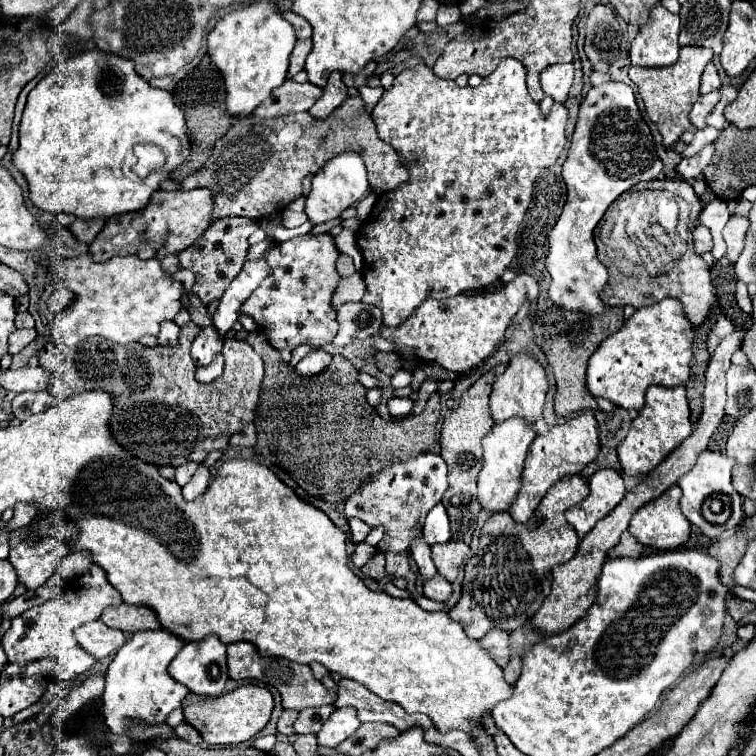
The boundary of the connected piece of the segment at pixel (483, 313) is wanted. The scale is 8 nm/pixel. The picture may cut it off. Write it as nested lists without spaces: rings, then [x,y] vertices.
[[[519,273],[497,293],[457,295],[439,301],[427,299],[415,309],[415,315],[411,315],[403,325],[397,327],[391,341],[401,351],[413,353],[423,363],[435,361],[449,371],[465,373],[495,351],[497,343],[503,339],[507,325],[511,323],[523,301],[535,301],[537,293],[537,281],[527,273]]]

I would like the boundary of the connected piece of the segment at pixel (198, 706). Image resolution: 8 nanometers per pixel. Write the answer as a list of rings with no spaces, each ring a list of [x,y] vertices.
[[[243,685],[231,693],[219,695],[215,699],[205,699],[183,709],[185,723],[195,727],[203,741],[213,745],[239,745],[253,739],[267,723],[273,711],[273,695],[257,685]]]

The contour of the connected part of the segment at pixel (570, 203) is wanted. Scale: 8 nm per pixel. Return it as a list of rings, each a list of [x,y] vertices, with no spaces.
[[[615,81],[591,87],[581,103],[577,127],[563,163],[567,201],[559,221],[549,233],[549,255],[545,267],[551,275],[551,285],[547,295],[557,307],[581,311],[591,317],[603,313],[605,303],[601,301],[599,291],[607,285],[607,269],[597,259],[593,229],[621,193],[639,181],[657,179],[661,169],[663,163],[655,151],[649,125],[639,113],[633,89]]]

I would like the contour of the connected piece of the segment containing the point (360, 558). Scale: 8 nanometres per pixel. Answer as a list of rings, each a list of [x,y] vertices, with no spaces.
[[[359,543],[357,547],[355,547],[355,553],[353,553],[353,563],[357,565],[357,567],[363,567],[375,553],[377,553],[379,549],[375,547],[375,545],[369,545],[369,543]]]

